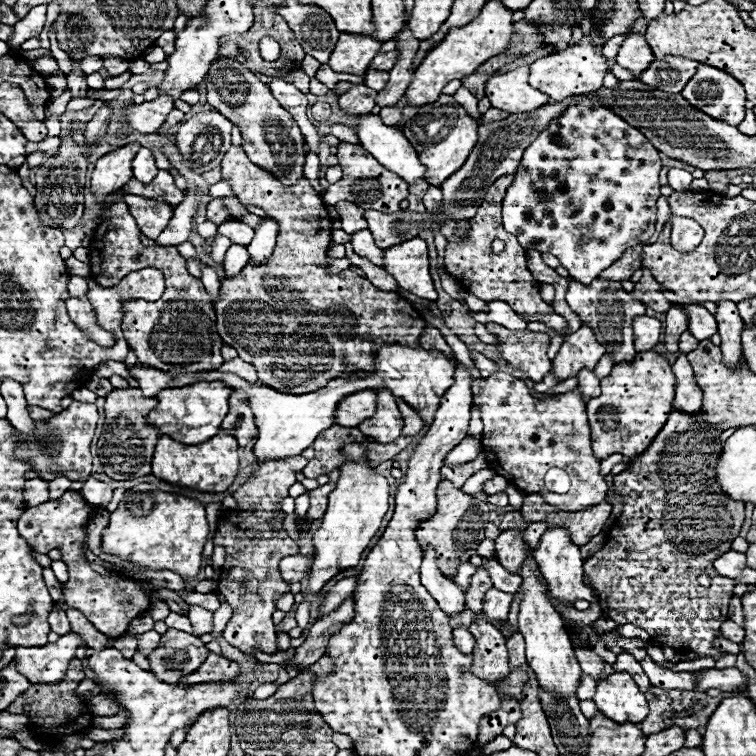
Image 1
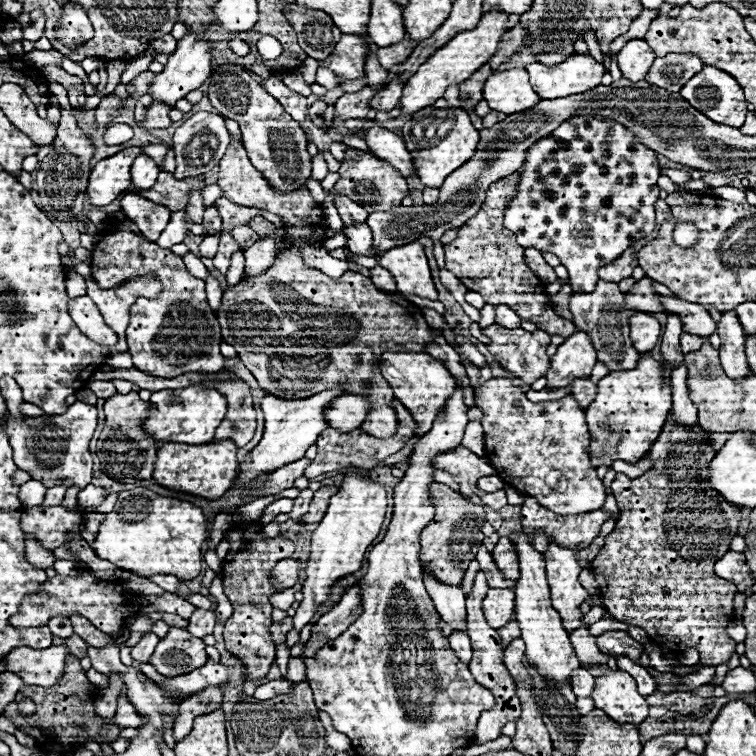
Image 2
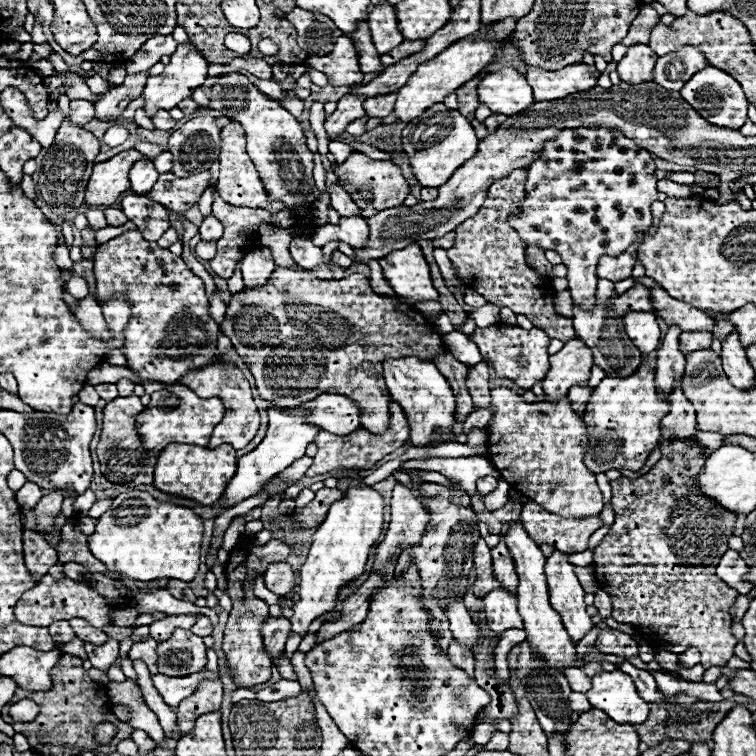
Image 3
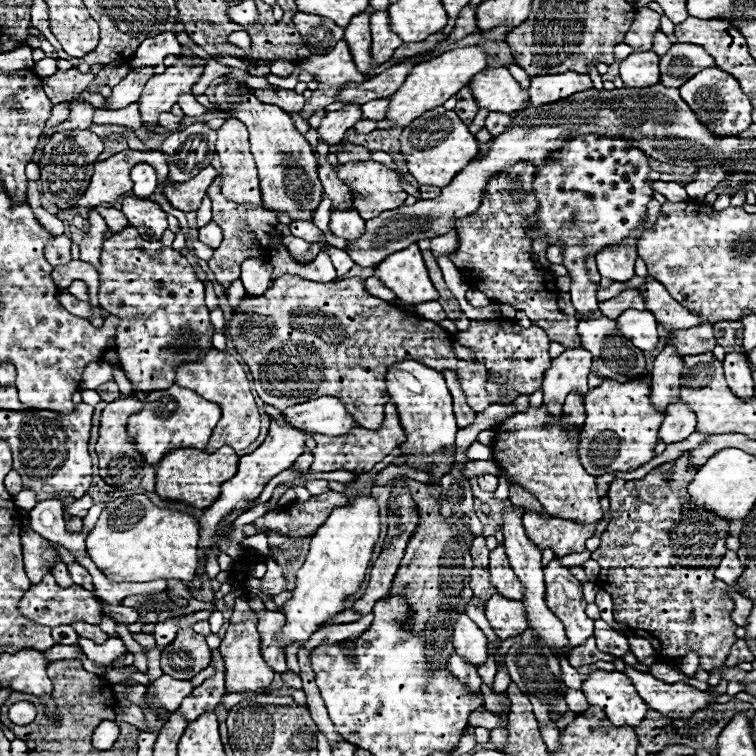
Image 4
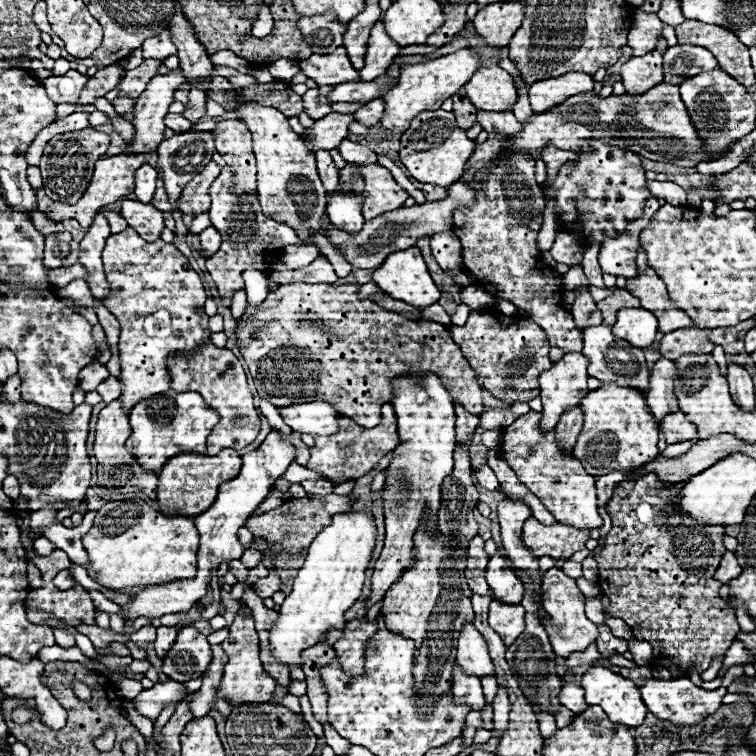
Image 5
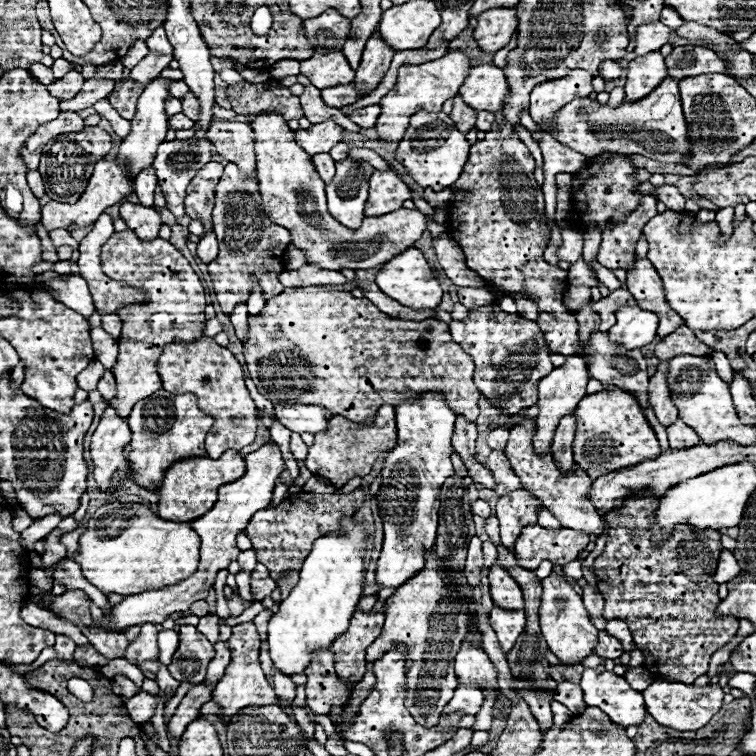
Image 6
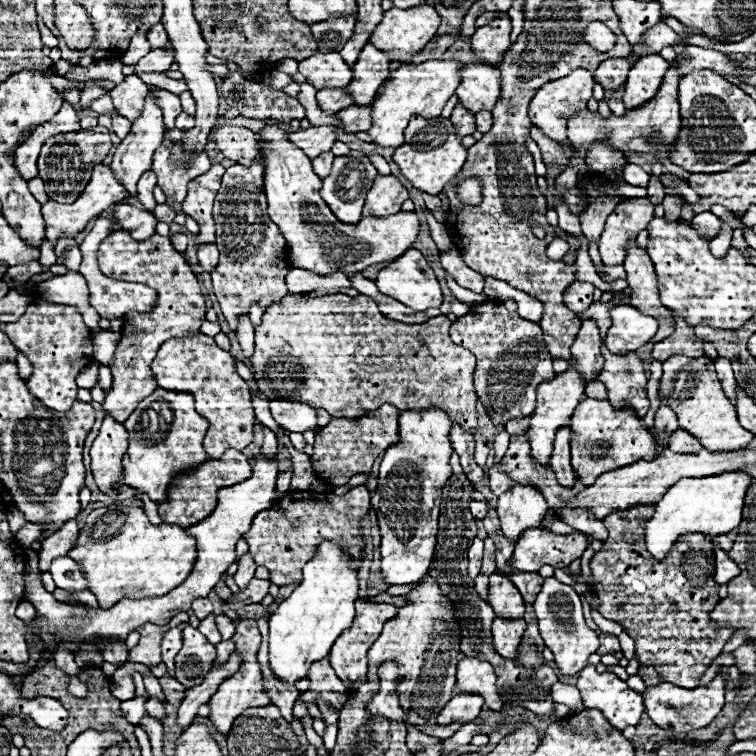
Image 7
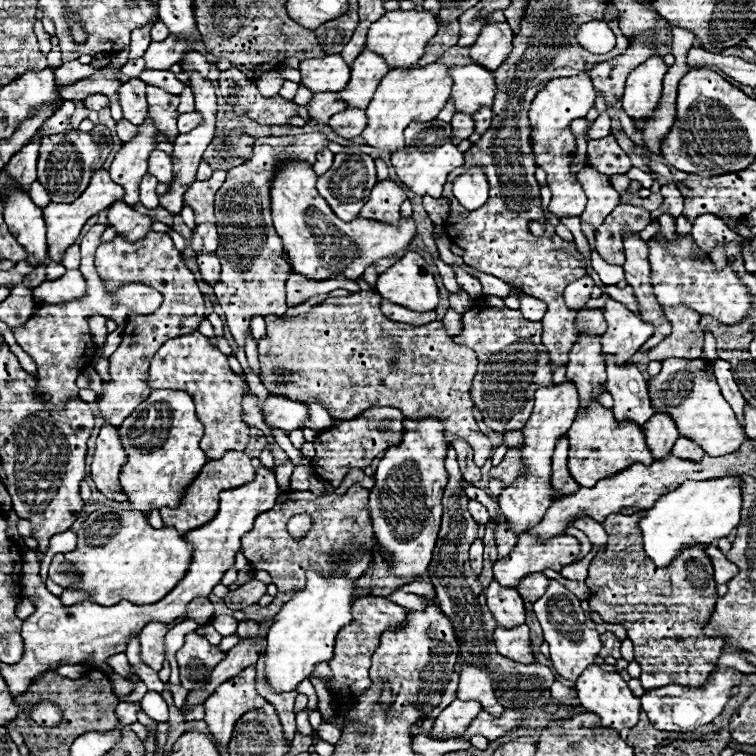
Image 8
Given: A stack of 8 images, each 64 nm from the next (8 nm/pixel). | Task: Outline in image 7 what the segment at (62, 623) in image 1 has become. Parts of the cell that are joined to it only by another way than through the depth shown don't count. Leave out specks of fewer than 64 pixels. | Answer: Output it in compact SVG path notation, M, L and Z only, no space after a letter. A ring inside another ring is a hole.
M66 642L58 644L54 650L54 660L56 660L56 666L60 666L64 672L68 672L70 676L76 676L78 666L74 662L74 652L70 650L70 644L66 644Z

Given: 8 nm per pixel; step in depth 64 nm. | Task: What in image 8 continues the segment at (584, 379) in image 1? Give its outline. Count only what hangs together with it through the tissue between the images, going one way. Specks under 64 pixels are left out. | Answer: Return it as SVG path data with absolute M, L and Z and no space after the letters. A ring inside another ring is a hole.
M562 436L556 442L556 450L552 456L552 486L558 492L564 492L564 496L570 496L580 488L568 472L568 436Z

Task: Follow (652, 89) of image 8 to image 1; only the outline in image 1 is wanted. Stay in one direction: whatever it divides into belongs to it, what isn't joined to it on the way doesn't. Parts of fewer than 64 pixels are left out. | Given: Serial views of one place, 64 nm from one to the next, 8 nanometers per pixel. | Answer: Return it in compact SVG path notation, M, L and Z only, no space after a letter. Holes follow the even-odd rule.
M640 32L628 34L620 46L618 56L616 56L616 62L622 68L628 68L634 74L634 78L640 74L640 68L646 68L652 60L654 60L652 50L648 48L644 34L640 34Z

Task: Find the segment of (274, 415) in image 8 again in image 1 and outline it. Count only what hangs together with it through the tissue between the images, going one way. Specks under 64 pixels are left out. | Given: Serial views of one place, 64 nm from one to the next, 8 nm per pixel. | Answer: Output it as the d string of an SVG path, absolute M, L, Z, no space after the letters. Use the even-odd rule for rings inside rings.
M360 390L338 404L336 410L336 424L344 428L356 428L364 418L376 414L376 392L374 390Z

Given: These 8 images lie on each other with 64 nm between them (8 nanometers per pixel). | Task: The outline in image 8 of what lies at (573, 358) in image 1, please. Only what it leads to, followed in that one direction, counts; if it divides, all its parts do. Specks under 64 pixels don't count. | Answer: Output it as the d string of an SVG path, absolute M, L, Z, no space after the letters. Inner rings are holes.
M564 380L560 384L542 386L536 390L534 412L528 418L528 422L524 424L524 462L528 464L528 472L524 476L520 476L520 480L516 480L508 488L504 488L502 494L498 496L498 504L506 518L506 524L516 536L526 532L528 528L534 528L544 518L546 510L552 504L552 500L548 500L552 452L554 452L556 440L560 436L564 436L568 432L568 428L572 426L576 410L578 410L578 390L576 390L574 382Z

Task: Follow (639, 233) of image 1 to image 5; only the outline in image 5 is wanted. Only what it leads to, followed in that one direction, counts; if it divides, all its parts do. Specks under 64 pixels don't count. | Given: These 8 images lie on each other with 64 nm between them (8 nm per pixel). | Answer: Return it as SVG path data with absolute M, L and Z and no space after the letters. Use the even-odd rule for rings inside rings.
M588 140L590 150L588 152L576 152L578 160L566 162L556 178L552 182L542 182L540 188L546 194L552 192L552 202L554 202L554 214L556 214L556 226L562 232L570 232L572 236L578 238L582 246L596 242L602 244L606 238L616 238L626 230L626 226L640 218L644 212L644 204L650 196L650 190L646 186L646 176L644 176L644 166L640 160L640 154L618 148L618 146L608 146L602 140ZM576 286L574 292L576 292L576 300L572 304L572 316L578 324L578 328L582 330L586 326L600 324L602 318L600 318L600 312L596 308L596 302L592 300L592 294L590 294L588 286Z

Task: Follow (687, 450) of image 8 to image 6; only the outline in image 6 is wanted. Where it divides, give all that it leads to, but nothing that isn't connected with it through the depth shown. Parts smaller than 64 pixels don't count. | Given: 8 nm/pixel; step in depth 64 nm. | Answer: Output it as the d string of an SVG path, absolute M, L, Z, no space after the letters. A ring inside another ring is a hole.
M678 418L674 424L670 424L666 428L666 432L668 432L668 440L670 440L670 448L672 450L692 448L692 444L698 444L700 442L698 434L692 432L692 428L682 422L682 418Z

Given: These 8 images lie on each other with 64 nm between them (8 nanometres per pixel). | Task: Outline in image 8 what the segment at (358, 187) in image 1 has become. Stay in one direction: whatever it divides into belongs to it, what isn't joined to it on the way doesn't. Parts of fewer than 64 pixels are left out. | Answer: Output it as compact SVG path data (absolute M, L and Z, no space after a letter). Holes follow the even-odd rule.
M392 180L376 182L360 216L372 218L372 220L376 218L376 220L396 222L396 216L400 216L400 204L404 200L406 200L406 194L396 182L392 182Z

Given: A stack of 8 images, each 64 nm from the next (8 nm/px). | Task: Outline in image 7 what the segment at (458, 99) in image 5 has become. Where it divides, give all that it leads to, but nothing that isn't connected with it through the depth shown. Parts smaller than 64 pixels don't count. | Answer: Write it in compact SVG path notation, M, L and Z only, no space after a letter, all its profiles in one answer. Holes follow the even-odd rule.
M460 102L454 106L450 120L452 120L452 124L456 126L456 134L458 134L460 138L464 138L464 136L468 136L468 134L474 134L474 132L476 132L474 114L472 114L470 110L466 110Z

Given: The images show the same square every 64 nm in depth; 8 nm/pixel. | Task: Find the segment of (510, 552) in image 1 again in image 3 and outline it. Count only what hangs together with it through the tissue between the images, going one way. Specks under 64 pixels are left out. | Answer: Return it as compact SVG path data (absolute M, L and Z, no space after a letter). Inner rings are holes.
M504 540L496 548L492 548L492 564L494 564L494 574L502 582L502 588L508 588L508 592L516 594L516 584L518 576L514 570L514 560L510 556L510 550Z

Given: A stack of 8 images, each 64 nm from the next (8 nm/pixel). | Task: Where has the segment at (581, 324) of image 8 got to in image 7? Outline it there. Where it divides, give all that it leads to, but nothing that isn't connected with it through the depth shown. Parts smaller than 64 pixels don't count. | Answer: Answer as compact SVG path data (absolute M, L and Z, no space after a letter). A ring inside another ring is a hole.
M622 294L622 296L612 296L610 302L596 302L596 304L592 304L588 310L580 312L578 316L580 316L580 318L584 318L584 316L588 316L588 318L596 318L596 320L598 320L598 328L600 328L600 332L606 334L608 328L610 328L610 324L612 324L610 310L612 310L616 304L624 304L624 302L630 304L630 298L628 298L626 294Z

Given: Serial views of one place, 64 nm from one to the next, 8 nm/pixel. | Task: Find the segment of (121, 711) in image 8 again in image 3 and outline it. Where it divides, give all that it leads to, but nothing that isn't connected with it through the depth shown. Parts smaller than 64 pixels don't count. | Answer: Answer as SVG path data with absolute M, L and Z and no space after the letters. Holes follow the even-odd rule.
M200 670L200 672L194 672L192 676L184 676L184 678L170 678L164 674L152 674L154 686L158 688L164 702L172 708L176 708L190 694L194 694L196 688L200 686L200 682L204 682L204 680L220 680L220 672Z

